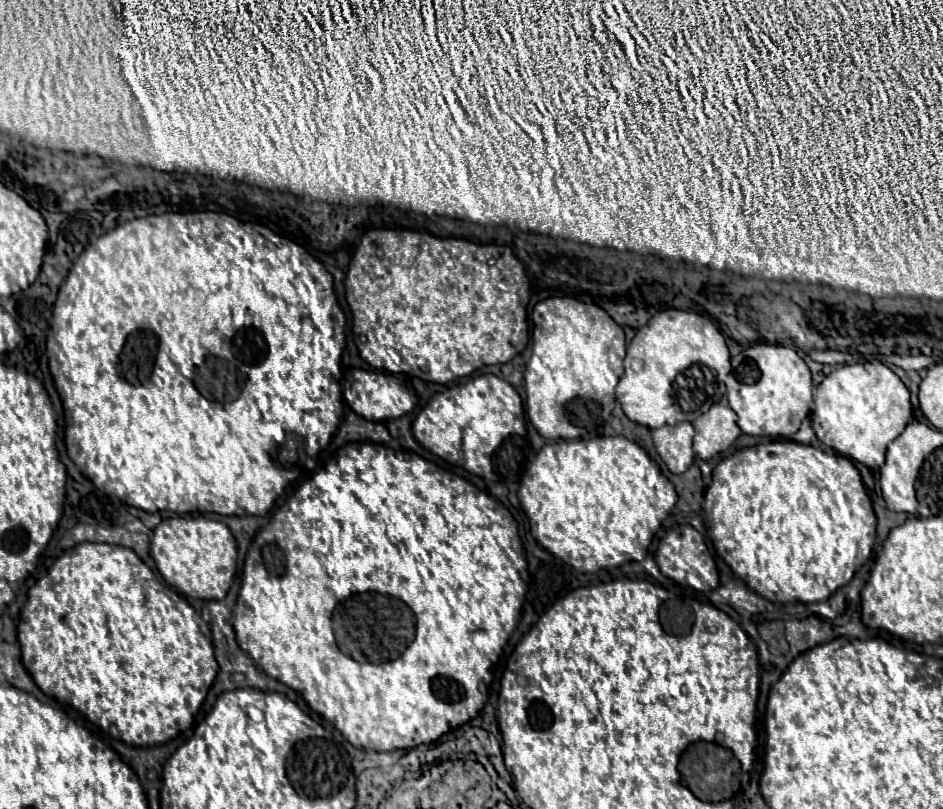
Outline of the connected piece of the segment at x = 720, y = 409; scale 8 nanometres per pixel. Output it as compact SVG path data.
M713 404L709 412L701 414L695 422L693 450L699 458L709 460L719 452L725 452L741 434L737 426L737 414L729 406Z

